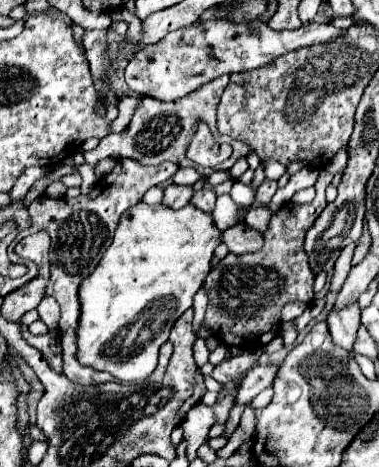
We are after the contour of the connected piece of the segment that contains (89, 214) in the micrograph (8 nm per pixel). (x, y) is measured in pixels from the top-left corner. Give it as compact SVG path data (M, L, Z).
M120 159L116 163L114 171L110 175L102 177L90 195L78 195L74 199L68 199L68 197L52 199L48 195L40 195L28 205L28 213L32 219L30 233L46 229L52 237L50 283L46 287L46 295L52 295L62 307L62 317L60 317L60 341L62 341L62 349L64 349L62 367L64 367L64 375L72 383L98 385L98 383L118 382L122 384L122 381L107 372L94 371L92 367L78 363L76 331L78 331L78 315L82 313L80 303L78 303L78 287L84 281L84 277L88 277L90 271L94 271L94 267L102 259L104 251L108 249L120 215L126 209L130 209L132 205L136 205L138 201L142 201L144 193L150 187L170 179L174 173L176 173L176 165L170 161L154 165L154 167L146 167L146 165L138 163L136 159Z

